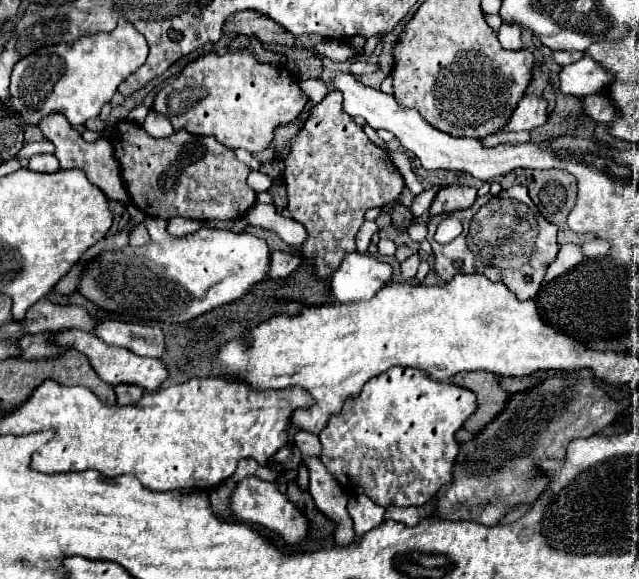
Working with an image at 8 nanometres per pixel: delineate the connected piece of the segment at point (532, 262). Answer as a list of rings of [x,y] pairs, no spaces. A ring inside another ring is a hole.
[[[511,186],[509,190],[501,190],[499,196],[485,194],[475,200],[475,204],[467,210],[455,212],[455,218],[463,224],[463,232],[449,244],[435,242],[435,230],[445,216],[435,216],[429,220],[427,242],[433,246],[433,270],[443,282],[451,282],[455,274],[477,272],[487,276],[489,280],[503,282],[519,300],[531,300],[549,268],[549,264],[557,258],[557,228],[541,216],[541,242],[539,236],[539,210],[527,194],[525,186]],[[455,260],[463,260],[461,270],[453,266]],[[525,276],[531,276],[531,282],[525,282]]]

